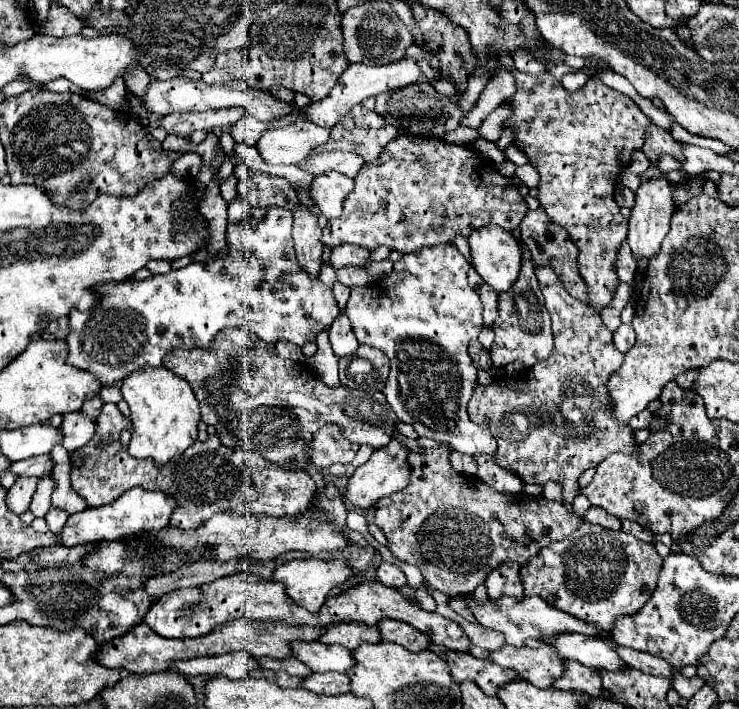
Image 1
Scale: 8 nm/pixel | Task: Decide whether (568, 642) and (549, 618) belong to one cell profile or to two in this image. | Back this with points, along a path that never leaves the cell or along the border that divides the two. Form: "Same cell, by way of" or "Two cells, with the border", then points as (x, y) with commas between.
Two cells, with the border (546, 640), (554, 638), (556, 634), (563, 633), (582, 633), (600, 638), (611, 636)

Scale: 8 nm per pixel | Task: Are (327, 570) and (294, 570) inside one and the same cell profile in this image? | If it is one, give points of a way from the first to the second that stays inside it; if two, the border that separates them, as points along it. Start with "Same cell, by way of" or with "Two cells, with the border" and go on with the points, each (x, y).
Same cell, by way of (310, 568)

